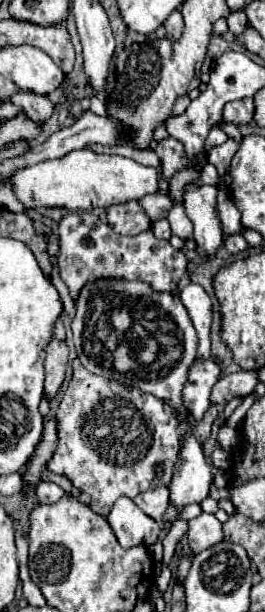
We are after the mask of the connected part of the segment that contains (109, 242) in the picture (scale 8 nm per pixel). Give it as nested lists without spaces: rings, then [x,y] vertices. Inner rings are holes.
[[[67,213],[59,221],[59,237],[61,237],[61,253],[57,257],[59,275],[63,283],[69,287],[73,301],[81,289],[99,279],[125,279],[125,281],[143,281],[149,283],[153,291],[173,293],[187,273],[187,257],[183,251],[173,249],[169,241],[157,239],[151,229],[135,235],[121,237],[115,235],[109,225],[101,223],[91,213]]]

